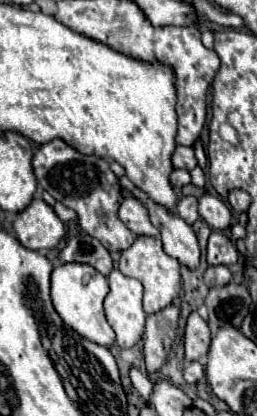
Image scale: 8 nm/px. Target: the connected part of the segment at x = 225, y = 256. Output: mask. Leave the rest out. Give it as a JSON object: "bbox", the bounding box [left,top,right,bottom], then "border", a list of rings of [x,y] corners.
{"bbox":[207,231,239,265],"border":[[[213,231],[207,245],[207,263],[209,265],[233,265],[239,261],[239,251],[235,243],[223,231]]]}

